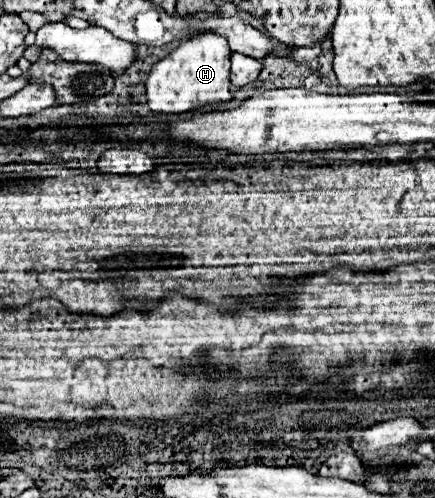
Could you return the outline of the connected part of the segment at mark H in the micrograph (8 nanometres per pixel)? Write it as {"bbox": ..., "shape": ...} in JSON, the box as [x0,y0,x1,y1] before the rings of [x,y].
{"bbox":[145,30,233,114],"shape":[[[211,30],[191,34],[173,52],[153,64],[145,82],[147,104],[151,112],[177,114],[211,102],[231,100],[233,94],[229,90],[229,56],[231,50],[223,34],[215,34]]]}

